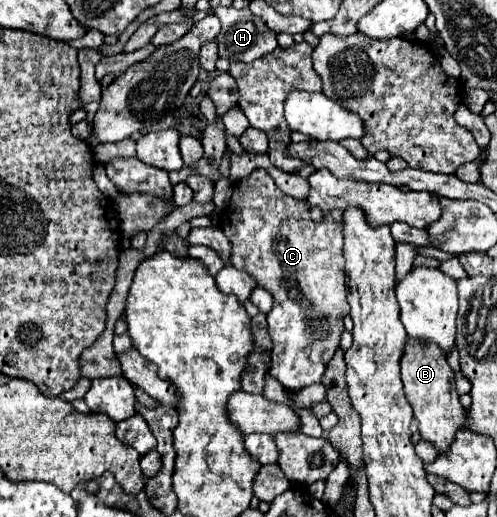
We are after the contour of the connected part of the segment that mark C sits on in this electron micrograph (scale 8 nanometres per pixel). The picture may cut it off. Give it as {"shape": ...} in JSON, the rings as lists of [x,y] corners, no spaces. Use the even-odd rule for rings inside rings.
{"shape":[[[254,170],[248,178],[234,184],[230,206],[222,212],[220,228],[232,242],[232,264],[256,278],[260,286],[270,290],[274,296],[274,306],[266,314],[268,334],[272,338],[272,364],[270,374],[288,390],[298,390],[300,386],[310,386],[322,380],[322,374],[332,360],[336,348],[340,346],[340,336],[344,330],[342,318],[350,312],[346,302],[346,274],[344,274],[344,254],[342,254],[342,232],[344,220],[340,210],[322,214],[318,208],[310,208],[308,202],[286,196],[266,170]]]}

